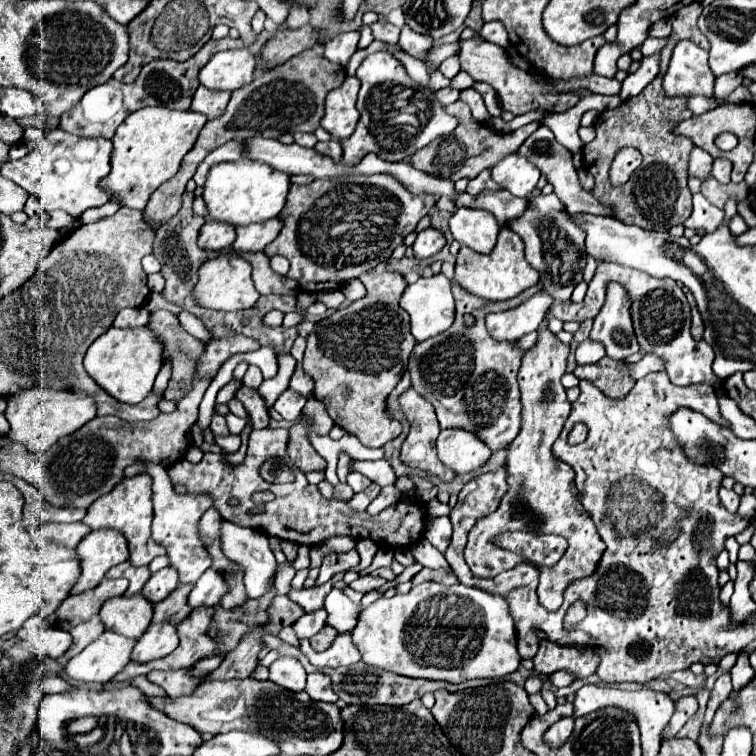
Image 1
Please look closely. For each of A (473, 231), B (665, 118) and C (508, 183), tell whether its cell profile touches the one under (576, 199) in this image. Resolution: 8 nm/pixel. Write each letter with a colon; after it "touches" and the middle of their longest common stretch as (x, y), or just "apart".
A: apart
B: touches (601, 202)
C: touches (530, 162)

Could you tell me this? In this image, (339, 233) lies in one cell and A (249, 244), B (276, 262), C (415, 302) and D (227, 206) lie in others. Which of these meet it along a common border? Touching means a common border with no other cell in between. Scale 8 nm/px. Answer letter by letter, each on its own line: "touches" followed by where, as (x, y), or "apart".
A: touches (276, 235)
B: touches (285, 257)
C: apart
D: touches (285, 200)

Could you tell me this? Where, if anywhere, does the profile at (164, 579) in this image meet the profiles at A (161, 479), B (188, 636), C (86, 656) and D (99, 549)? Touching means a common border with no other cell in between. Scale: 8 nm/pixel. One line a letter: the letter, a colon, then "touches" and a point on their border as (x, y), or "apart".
A: touches (176, 572)
B: apart
C: apart
D: apart

